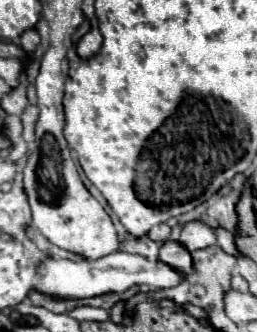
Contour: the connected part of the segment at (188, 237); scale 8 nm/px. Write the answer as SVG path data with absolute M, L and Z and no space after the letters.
M190 221L182 227L180 231L180 239L178 243L182 243L182 247L186 247L186 251L196 251L196 249L206 249L216 245L216 235L214 231L204 225L202 221Z

